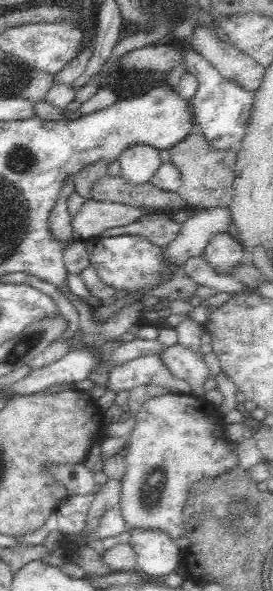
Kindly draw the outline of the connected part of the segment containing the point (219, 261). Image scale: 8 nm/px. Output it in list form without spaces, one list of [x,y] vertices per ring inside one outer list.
[[[217,233],[217,235],[213,235],[213,239],[209,241],[204,249],[203,256],[204,260],[209,265],[212,265],[217,273],[226,273],[227,275],[231,274],[233,267],[237,267],[239,263],[248,259],[247,251],[244,249],[244,246],[241,246],[241,244],[228,233]]]

